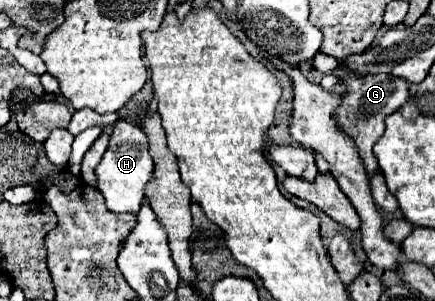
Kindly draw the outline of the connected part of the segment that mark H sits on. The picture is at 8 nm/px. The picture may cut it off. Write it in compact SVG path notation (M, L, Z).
M118 120L114 124L114 132L110 136L108 150L96 168L96 178L98 178L96 188L106 198L108 210L138 214L138 210L146 198L144 188L152 180L152 174L154 174L154 162L152 162L152 156L148 154L148 138L146 138L144 130L126 120Z

